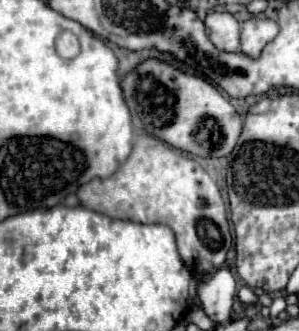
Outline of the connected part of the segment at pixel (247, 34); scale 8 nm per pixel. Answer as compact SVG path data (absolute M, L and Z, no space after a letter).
M252 16L248 22L242 24L242 34L240 34L240 52L258 58L262 48L274 40L278 34L278 24L274 20L262 18L262 16Z

